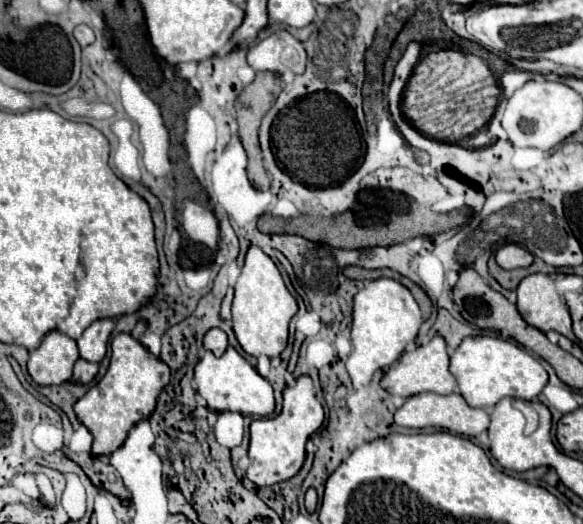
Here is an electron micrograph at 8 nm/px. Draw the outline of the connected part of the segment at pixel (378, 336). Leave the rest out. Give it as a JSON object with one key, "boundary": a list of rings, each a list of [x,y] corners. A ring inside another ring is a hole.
{"boundary":[[[378,278],[366,282],[366,286],[354,296],[352,304],[352,354],[346,360],[348,374],[354,386],[370,382],[374,370],[386,368],[402,354],[404,346],[416,338],[416,332],[424,319],[420,308],[406,286],[392,278]]]}

